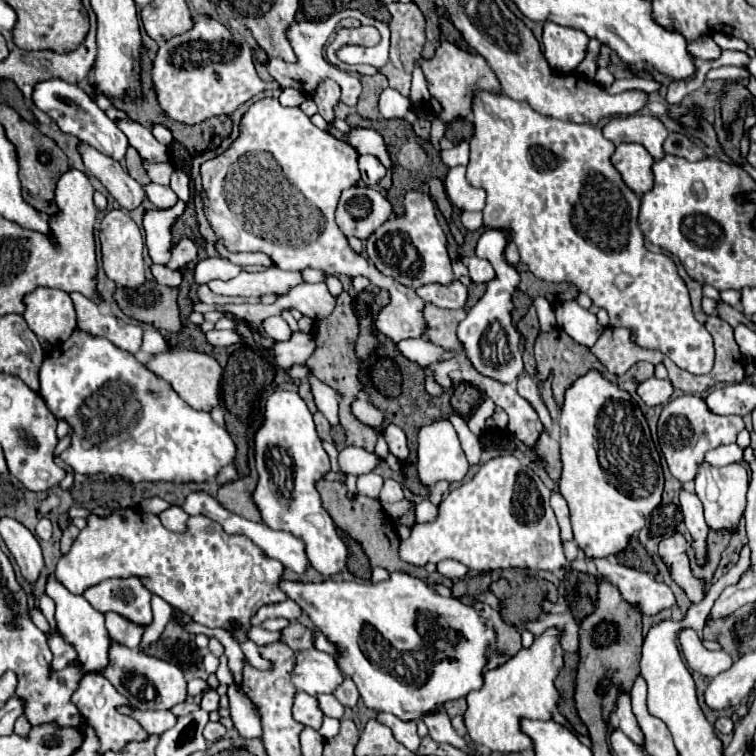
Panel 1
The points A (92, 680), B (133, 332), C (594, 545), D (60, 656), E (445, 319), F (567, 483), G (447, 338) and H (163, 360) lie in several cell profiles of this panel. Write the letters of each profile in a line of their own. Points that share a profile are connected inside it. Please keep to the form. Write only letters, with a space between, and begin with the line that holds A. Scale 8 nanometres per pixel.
A
B
C F
D
E G
H

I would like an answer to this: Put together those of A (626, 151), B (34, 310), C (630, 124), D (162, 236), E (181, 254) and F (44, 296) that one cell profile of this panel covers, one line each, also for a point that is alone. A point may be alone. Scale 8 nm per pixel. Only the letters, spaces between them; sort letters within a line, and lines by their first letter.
A
B F
C
D
E

